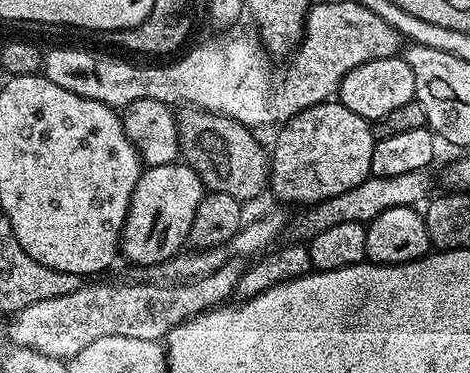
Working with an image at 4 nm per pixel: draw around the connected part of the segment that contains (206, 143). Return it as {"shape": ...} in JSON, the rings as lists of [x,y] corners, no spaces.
{"shape":[[[182,108],[177,111],[178,153],[181,161],[190,166],[192,172],[202,182],[203,187],[211,194],[232,196],[237,202],[249,204],[253,198],[258,198],[268,190],[270,180],[270,154],[252,138],[251,127],[242,126],[235,118],[223,114],[213,114],[211,110],[201,108]]]}

